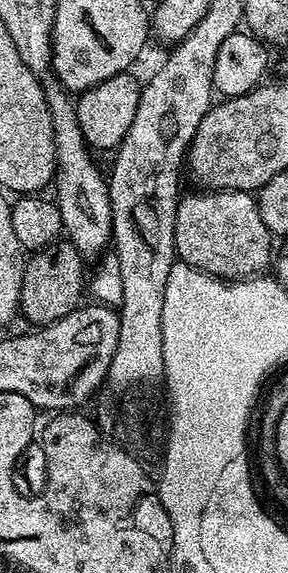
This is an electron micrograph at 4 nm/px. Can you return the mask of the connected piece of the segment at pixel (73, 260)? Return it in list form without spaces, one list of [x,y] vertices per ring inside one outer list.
[[[65,238],[59,239],[55,243],[50,243],[46,248],[35,251],[27,259],[24,282],[20,286],[21,315],[23,317],[26,315],[31,320],[31,325],[42,327],[64,318],[64,314],[72,314],[72,310],[76,310],[83,303],[82,292],[84,296],[84,289],[88,284],[88,268],[86,272],[86,268],[82,264],[85,264],[84,257],[79,254],[76,246]]]

